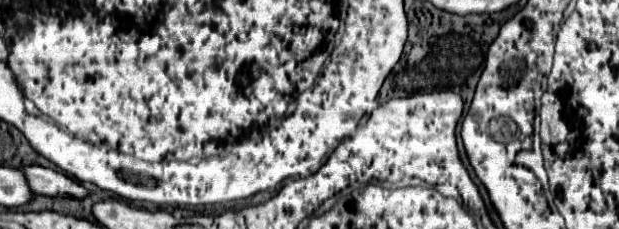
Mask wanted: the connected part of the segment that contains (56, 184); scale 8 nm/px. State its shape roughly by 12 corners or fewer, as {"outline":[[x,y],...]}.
{"outline":[[21,169],[33,195],[85,197],[87,189],[65,173]]}

